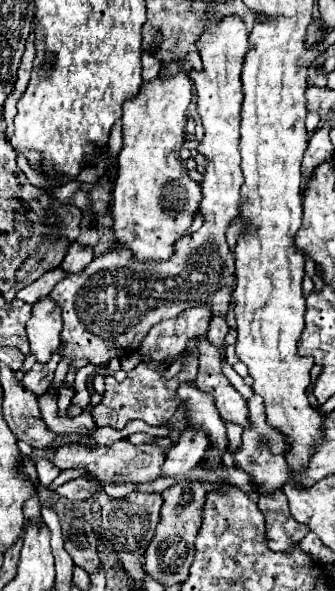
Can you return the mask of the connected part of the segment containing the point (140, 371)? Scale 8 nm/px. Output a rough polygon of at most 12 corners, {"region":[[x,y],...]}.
{"region":[[198,358],[166,380],[172,360],[138,364],[126,380],[106,380],[94,424],[122,430],[130,420],[168,422],[176,388],[196,382]]}

